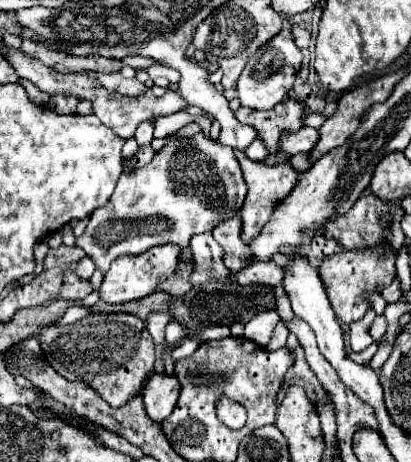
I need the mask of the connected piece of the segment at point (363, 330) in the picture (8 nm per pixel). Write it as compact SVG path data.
M368 311L364 315L364 319L350 323L350 349L352 351L364 351L366 347L370 347L374 343L374 339L370 337L370 325L374 321L376 313Z

